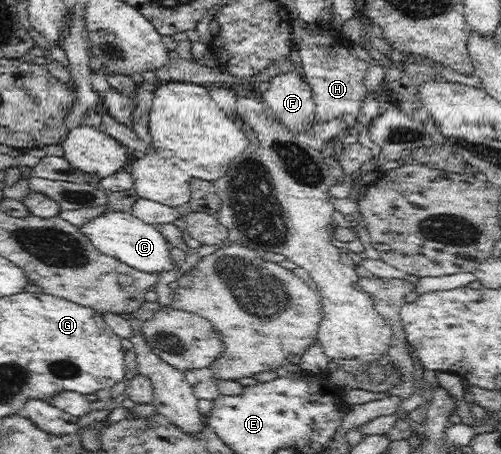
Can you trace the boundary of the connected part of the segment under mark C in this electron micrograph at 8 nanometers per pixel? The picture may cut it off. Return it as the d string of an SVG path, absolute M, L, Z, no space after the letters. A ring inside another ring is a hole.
M127 212L101 214L81 226L81 231L91 239L99 252L116 258L141 272L169 272L175 268L169 241L156 225L143 222Z

